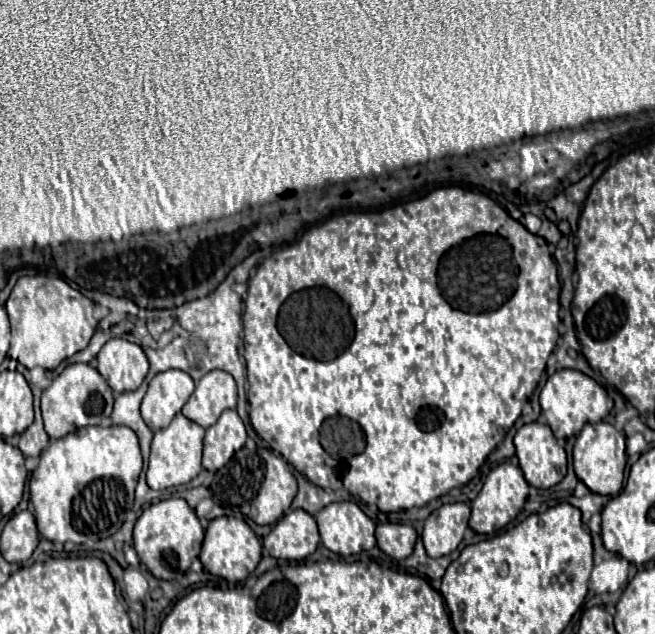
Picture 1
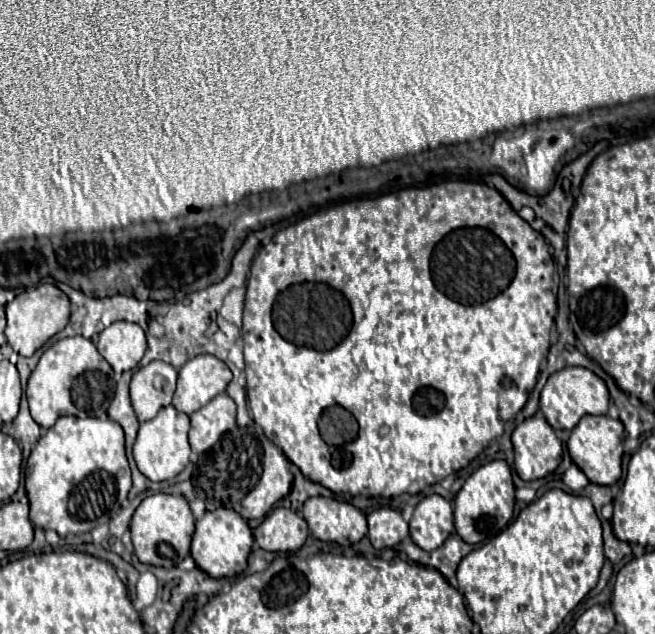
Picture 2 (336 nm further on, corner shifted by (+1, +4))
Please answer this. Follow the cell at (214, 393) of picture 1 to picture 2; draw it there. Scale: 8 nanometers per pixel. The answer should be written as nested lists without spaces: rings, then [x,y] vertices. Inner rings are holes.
[[[211,354],[195,356],[179,370],[173,406],[185,414],[193,414],[225,392],[231,378],[231,370],[219,358]]]

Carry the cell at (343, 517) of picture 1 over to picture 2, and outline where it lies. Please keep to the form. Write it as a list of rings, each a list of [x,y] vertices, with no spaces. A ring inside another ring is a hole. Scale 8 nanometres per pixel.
[[[315,496],[303,504],[301,514],[311,534],[323,542],[353,546],[367,534],[365,514],[349,502]]]

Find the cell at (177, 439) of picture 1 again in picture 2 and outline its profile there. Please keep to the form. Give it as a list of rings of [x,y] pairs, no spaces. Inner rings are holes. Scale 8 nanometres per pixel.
[[[173,406],[159,410],[159,414],[153,420],[141,422],[139,434],[137,434],[137,440],[133,446],[133,458],[135,458],[135,464],[141,470],[141,474],[145,474],[151,482],[171,480],[177,474],[181,474],[183,468],[189,464],[189,456],[191,456],[191,446],[187,440],[189,426],[191,426],[189,416],[175,410]]]

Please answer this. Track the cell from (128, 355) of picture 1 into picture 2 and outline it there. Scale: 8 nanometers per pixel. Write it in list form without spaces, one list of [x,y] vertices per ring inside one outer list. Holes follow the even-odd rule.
[[[113,322],[99,334],[97,350],[117,374],[135,370],[147,350],[145,332],[131,322]]]

